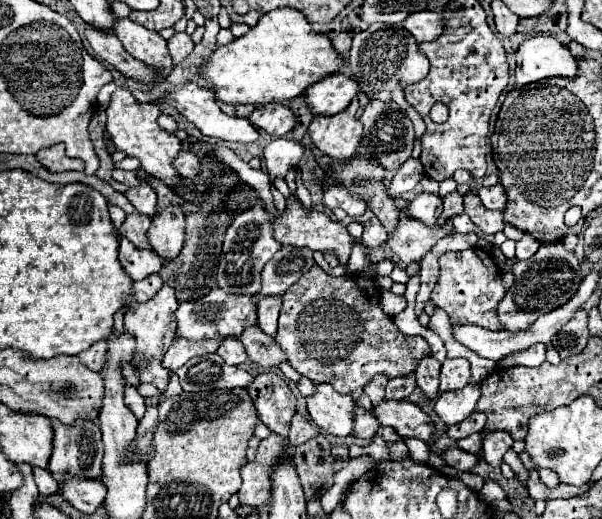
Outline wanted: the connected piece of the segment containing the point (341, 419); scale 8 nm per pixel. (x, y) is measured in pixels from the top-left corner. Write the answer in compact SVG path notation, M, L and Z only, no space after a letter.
M315 384L315 392L305 398L311 420L327 434L349 436L353 428L355 400L339 394L331 384Z

